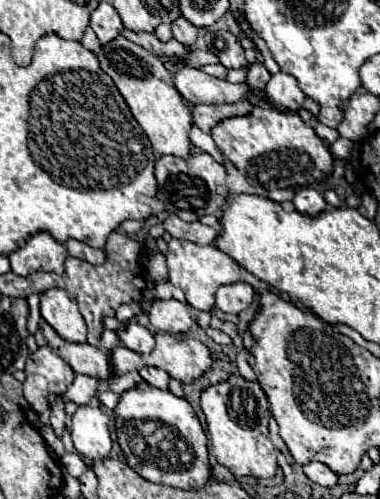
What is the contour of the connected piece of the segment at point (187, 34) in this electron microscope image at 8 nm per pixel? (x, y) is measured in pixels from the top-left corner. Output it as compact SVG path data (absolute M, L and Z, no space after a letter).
M179 17L177 21L171 23L171 27L173 27L173 37L175 37L179 43L183 43L183 45L189 47L189 49L195 45L195 41L197 41L197 27L193 27L187 19Z

